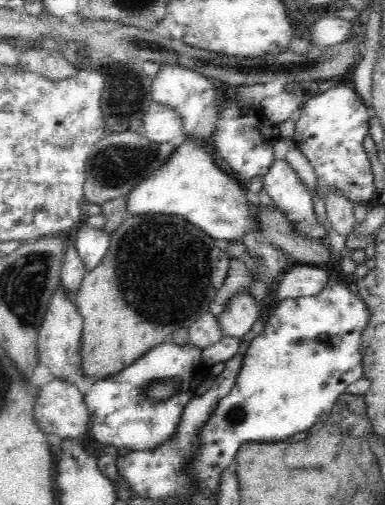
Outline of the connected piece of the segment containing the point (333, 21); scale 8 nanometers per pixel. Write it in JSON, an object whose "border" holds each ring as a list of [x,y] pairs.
{"border":[[[325,16],[315,22],[311,29],[309,41],[317,48],[329,48],[342,43],[355,33],[357,22],[345,20],[341,17]]]}

